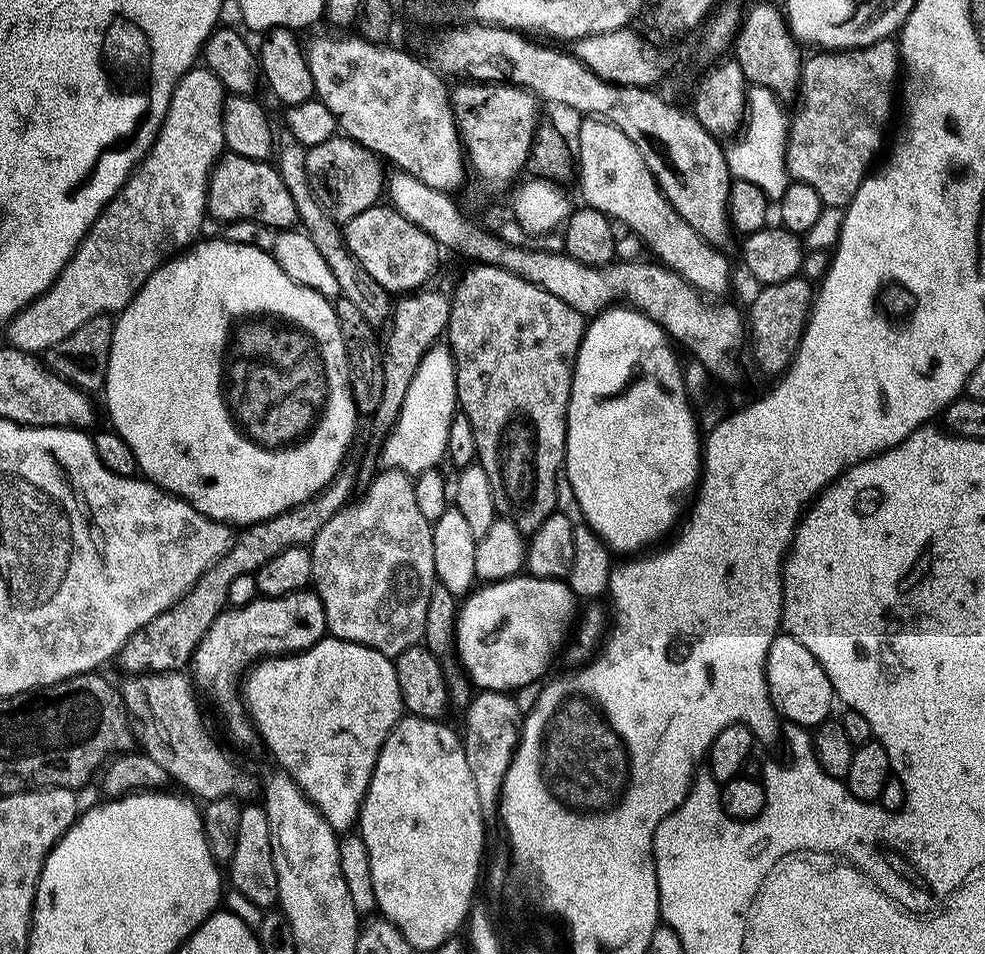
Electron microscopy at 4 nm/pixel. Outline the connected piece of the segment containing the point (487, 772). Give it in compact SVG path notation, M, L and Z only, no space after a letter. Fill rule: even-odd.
M477 691L467 708L463 709L464 728L462 739L466 762L470 765L470 775L474 777L474 786L478 790L480 809L485 814L497 811L500 802L500 787L506 778L506 770L516 752L516 743L520 740L522 708L512 701L507 692Z

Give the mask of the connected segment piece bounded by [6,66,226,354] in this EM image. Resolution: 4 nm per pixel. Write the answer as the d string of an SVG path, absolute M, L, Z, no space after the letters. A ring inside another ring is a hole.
M193 66L186 74L182 74L178 86L174 86L166 118L148 155L137 164L130 179L121 186L120 193L105 206L102 214L98 214L56 281L6 325L7 343L11 347L23 352L44 354L62 342L62 338L74 334L74 330L78 330L78 326L90 318L123 312L139 288L160 269L161 264L173 259L197 239L195 236L206 221L208 211L208 178L212 174L212 167L225 151L222 134L225 95L224 83L208 68Z

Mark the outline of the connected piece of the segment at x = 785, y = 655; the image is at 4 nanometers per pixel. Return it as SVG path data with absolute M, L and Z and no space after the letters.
M787 632L777 633L767 654L765 672L771 702L776 708L777 715L787 723L816 728L831 717L829 714L832 706L836 704L832 683L821 663L792 635Z

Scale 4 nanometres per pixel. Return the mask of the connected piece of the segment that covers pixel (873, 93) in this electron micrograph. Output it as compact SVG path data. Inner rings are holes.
M889 38L861 48L820 50L812 55L816 56L807 57L800 70L800 105L788 121L784 166L793 181L813 188L824 205L843 209L873 167L872 159L884 140L884 127L892 116L892 83L898 80L898 44Z

